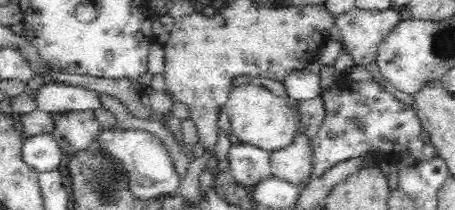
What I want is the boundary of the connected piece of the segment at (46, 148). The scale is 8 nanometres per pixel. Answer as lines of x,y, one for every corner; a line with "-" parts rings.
49,133
28,136
23,143
22,155
24,161
35,167
38,173
58,168
63,157
56,138

